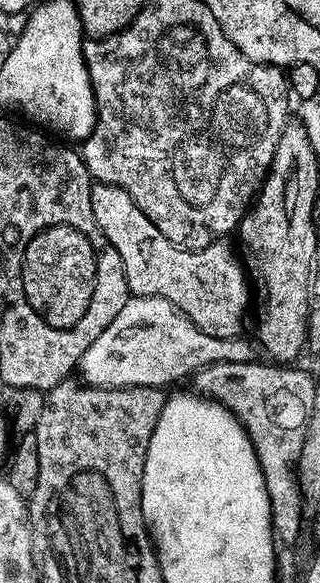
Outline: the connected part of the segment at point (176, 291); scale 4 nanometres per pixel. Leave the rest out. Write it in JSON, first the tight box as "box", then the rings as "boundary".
{"box":[89,182,251,339],"boundary":[[[97,182],[89,190],[92,215],[122,257],[130,295],[159,296],[167,300],[207,336],[229,339],[242,333],[241,325],[249,310],[251,282],[238,251],[233,251],[228,241],[218,240],[202,250],[182,250],[171,244],[131,196],[117,185]]]}

